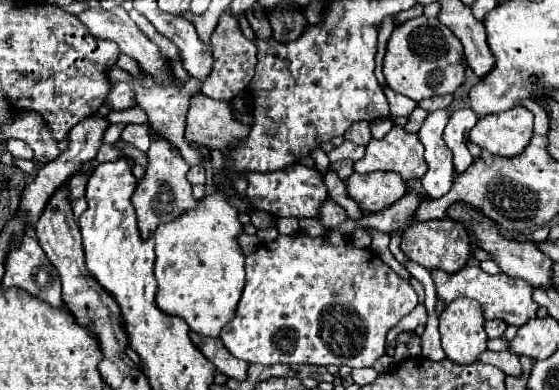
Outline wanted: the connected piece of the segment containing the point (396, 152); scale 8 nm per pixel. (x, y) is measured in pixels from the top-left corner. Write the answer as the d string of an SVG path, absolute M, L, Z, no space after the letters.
M393 126L383 140L371 140L365 156L355 162L357 174L369 174L375 170L397 172L403 180L421 178L427 172L423 144L415 134L407 134L403 128Z

